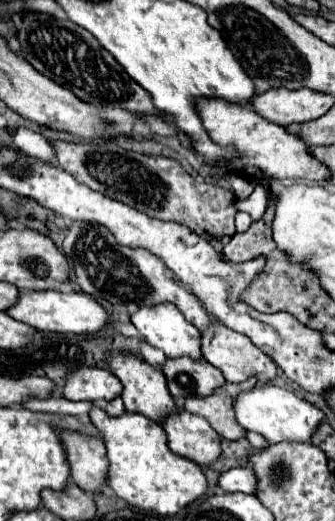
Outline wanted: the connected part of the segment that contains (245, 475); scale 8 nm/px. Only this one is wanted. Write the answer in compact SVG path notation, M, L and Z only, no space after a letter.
M237 467L221 473L219 487L223 491L241 491L241 493L253 493L257 491L257 475L251 467Z

